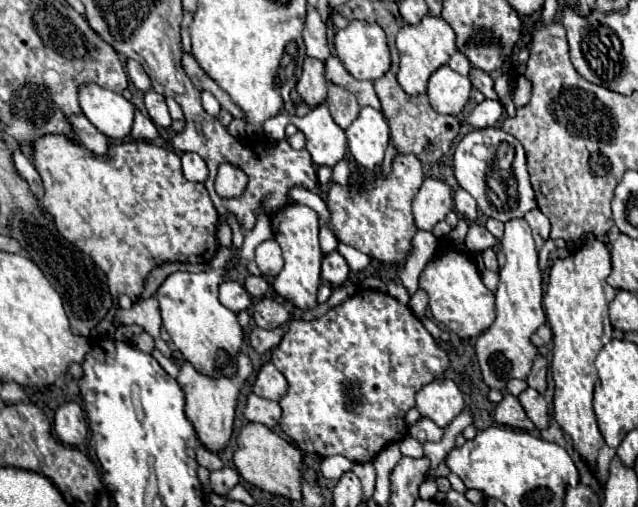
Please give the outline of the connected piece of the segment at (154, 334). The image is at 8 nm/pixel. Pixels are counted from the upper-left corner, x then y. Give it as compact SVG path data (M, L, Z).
M156 297L142 299L134 303L130 311L120 309L118 311L118 323L120 325L140 325L152 339L155 340L155 348L160 349L166 357L176 357L177 360L183 360L181 353L176 349L170 349L168 344L160 338L160 327L162 327L162 317L160 317L160 307Z

